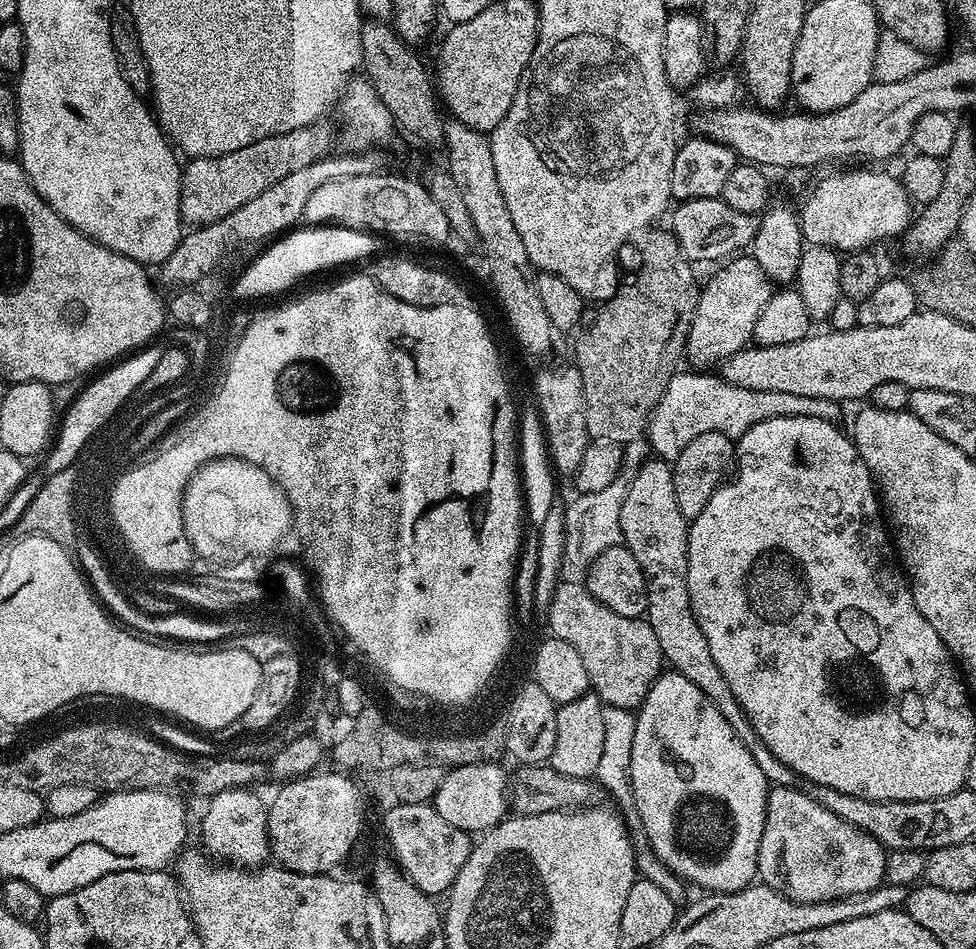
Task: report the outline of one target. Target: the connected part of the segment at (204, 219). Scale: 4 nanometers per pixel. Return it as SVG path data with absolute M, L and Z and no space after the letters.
M319 123L309 128L290 130L286 134L274 134L270 138L258 138L242 150L230 150L221 156L198 156L183 165L180 177L180 218L185 225L213 224L226 214L234 214L238 206L246 206L250 198L258 198L262 190L274 186L274 182L310 166L310 162L322 160L329 153L332 132Z

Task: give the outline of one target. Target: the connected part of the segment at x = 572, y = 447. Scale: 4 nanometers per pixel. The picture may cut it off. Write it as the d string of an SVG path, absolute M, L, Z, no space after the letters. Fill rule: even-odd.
M552 369L540 376L539 392L545 410L546 428L548 430L548 454L552 468L561 476L575 477L578 465L582 463L582 454L586 454L590 443L587 432L585 406L583 404L582 378L579 370Z

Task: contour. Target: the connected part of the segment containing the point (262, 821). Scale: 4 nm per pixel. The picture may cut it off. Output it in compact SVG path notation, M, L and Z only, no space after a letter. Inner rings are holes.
M252 788L222 790L222 794L211 797L207 804L204 821L200 824L199 843L209 857L249 870L263 865L269 859L268 810L265 801L260 801L256 790Z

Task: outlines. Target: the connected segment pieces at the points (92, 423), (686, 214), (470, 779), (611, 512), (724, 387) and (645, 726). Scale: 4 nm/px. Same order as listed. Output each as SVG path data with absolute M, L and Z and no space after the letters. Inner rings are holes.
M145 346L135 354L113 363L107 369L104 378L96 380L76 401L72 404L72 409L64 416L64 425L59 425L58 435L47 453L48 460L56 468L64 468L71 460L75 460L85 446L89 443L88 439L96 431L103 429L107 425L108 419L115 416L116 411L129 399L132 391L139 389L143 380L150 370L158 363L161 349L156 346ZM155 347L155 348L152 348ZM56 444L56 445L55 445ZM52 452L52 453L51 453Z
M694 198L679 201L671 209L671 216L670 231L675 236L682 254L687 260L693 262L720 259L723 261L733 254L747 249L752 243L754 234L758 234L760 225L759 215L734 210L725 200L719 198Z
M493 762L447 769L434 797L434 806L443 820L463 832L483 834L505 819L510 812L510 776L508 780L502 765Z
M632 452L625 453L622 458L620 473L610 482L610 486L598 490L594 494L580 494L572 505L568 504L564 509L565 514L565 552L564 560L580 570L587 569L602 550L621 543L620 515L622 514L622 498L626 498L626 490L643 466L646 456L640 452L635 455Z
M704 370L677 371L670 378L658 406L648 418L646 439L652 443L657 457L669 462L676 460L678 454L698 434L721 432L733 442L740 439L750 426L770 418L786 418L787 416L813 416L823 420L839 421L841 405L835 400L826 398L802 398L802 394L782 394L782 390L746 390L742 386L734 386L719 375L707 376Z
M671 670L661 671L656 677L656 681L650 686L646 698L641 702L636 712L636 729L634 730L634 754L630 754L630 778L634 782L634 802L638 806L639 827L644 828L644 836L648 839L648 844L652 847L652 852L673 872L676 876L681 876L684 880L689 880L692 884L697 884L705 893L726 893L740 892L757 879L756 859L758 858L758 846L762 842L762 830L764 829L764 819L766 818L766 802L768 801L769 783L766 774L750 758L750 750L738 742L738 734L730 730L730 722L718 714L718 706L694 686L681 672Z

